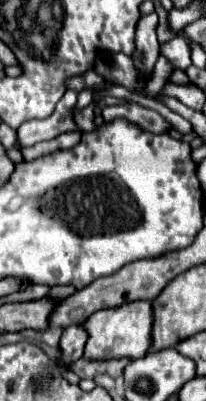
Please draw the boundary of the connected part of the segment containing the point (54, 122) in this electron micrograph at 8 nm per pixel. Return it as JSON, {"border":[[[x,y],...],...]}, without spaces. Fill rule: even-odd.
{"border":[[[68,89],[64,93],[64,97],[58,101],[58,105],[50,117],[32,119],[32,121],[26,121],[24,125],[20,125],[20,129],[18,129],[20,145],[32,147],[40,141],[50,141],[62,133],[80,131],[78,125],[74,123],[74,117],[72,117],[72,109],[74,109],[76,99],[78,99],[78,91]]]}

